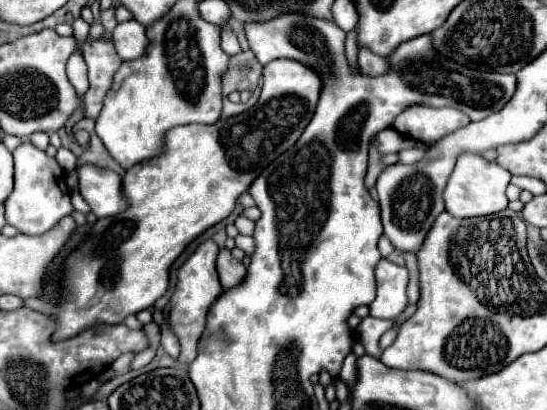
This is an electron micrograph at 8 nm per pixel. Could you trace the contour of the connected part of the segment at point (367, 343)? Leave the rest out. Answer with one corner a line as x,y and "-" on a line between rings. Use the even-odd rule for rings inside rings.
367,315
367,317
361,319
361,323
359,323
359,327
355,329
355,333
357,333
359,343
365,347
365,353
367,353
367,355
371,355
371,357
375,357
375,359
381,357
381,349
377,347
377,343
379,343
379,337
381,337
389,327
391,327
391,321
387,321
387,319
375,319
375,317
371,317
371,315

